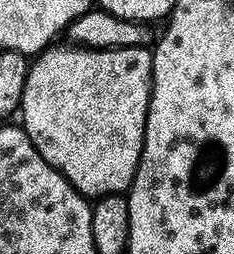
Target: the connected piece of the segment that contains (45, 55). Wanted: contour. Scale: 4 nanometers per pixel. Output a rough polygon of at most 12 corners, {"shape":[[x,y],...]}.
{"shape":[[50,46],[20,123],[86,198],[124,193],[153,53]]}

